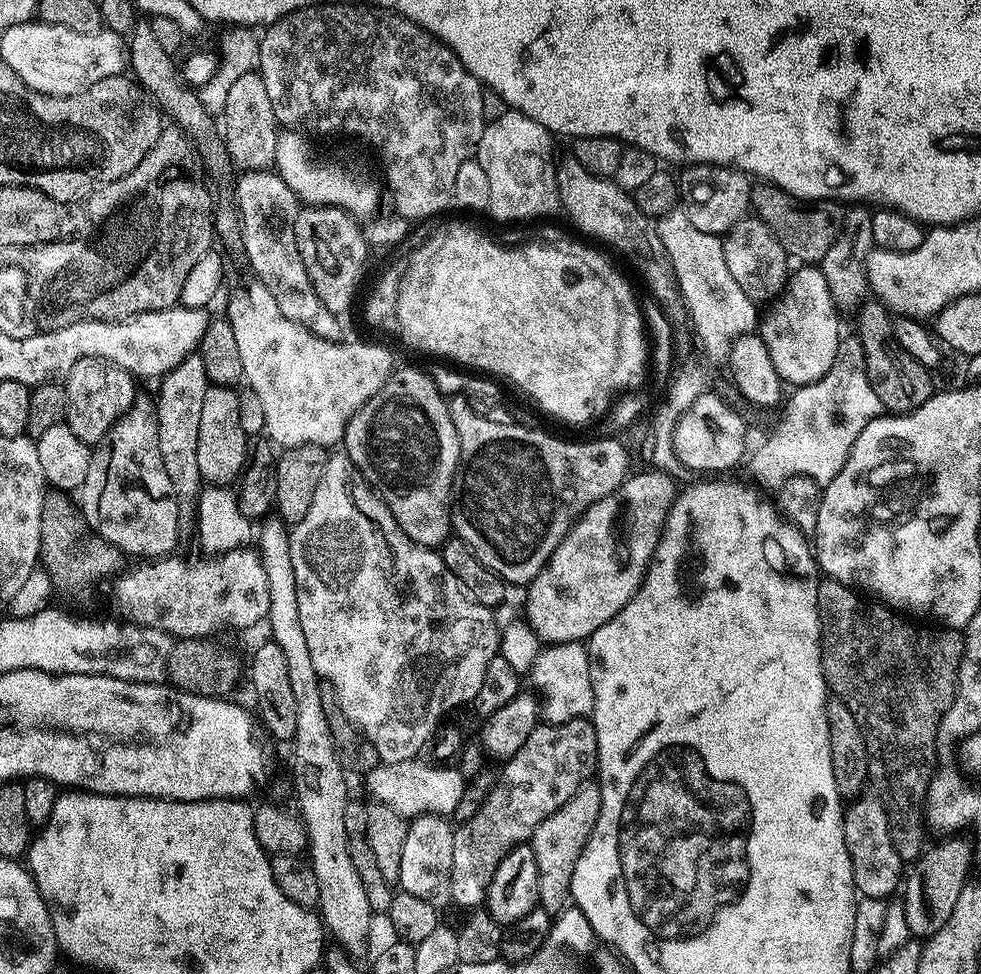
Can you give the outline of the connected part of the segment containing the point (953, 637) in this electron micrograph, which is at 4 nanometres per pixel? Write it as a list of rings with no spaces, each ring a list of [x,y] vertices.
[[[827,578],[821,579],[818,586],[818,618],[820,619],[820,661],[824,671],[824,680],[828,684],[829,693],[835,699],[840,700],[854,714],[858,726],[862,730],[862,738],[866,742],[868,751],[868,779],[871,787],[876,787],[875,795],[882,802],[884,813],[888,819],[888,829],[890,838],[894,842],[894,850],[898,850],[901,861],[915,862],[920,859],[924,844],[924,832],[926,833],[924,819],[924,802],[928,799],[928,787],[932,781],[932,773],[938,767],[936,759],[936,735],[940,719],[946,714],[946,710],[954,702],[956,697],[956,675],[960,669],[960,659],[964,653],[964,634],[963,631],[936,626],[924,626],[928,628],[918,628],[906,620],[902,620],[901,615],[894,615],[893,611],[880,602],[871,602],[866,600],[862,602],[863,597],[855,590],[845,587],[837,580]]]

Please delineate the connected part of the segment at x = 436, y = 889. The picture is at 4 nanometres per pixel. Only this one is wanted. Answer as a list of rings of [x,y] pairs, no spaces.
[[[418,816],[409,823],[406,842],[402,842],[402,870],[399,891],[414,894],[422,902],[430,902],[437,910],[452,904],[450,874],[454,866],[454,828],[443,816]]]

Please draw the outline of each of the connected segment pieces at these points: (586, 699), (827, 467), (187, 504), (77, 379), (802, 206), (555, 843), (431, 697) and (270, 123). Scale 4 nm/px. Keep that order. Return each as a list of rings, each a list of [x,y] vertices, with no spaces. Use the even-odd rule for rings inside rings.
[[[581,641],[541,647],[532,662],[531,676],[532,684],[537,688],[539,715],[547,723],[565,724],[566,721],[591,717],[594,690],[590,682],[588,649]]]
[[[852,334],[852,336],[845,335],[840,341],[838,346],[838,354],[834,358],[834,366],[830,366],[830,370],[825,374],[822,379],[817,380],[815,384],[802,384],[795,389],[796,392],[788,400],[788,410],[784,414],[784,421],[773,430],[768,436],[768,441],[757,450],[756,453],[751,456],[747,461],[748,468],[750,471],[754,472],[756,475],[761,476],[768,484],[773,484],[773,486],[779,486],[784,483],[784,480],[790,479],[794,475],[808,475],[810,478],[814,479],[821,486],[828,484],[833,480],[838,474],[838,470],[842,470],[842,466],[846,466],[846,458],[850,458],[850,450],[854,446],[854,442],[858,438],[858,434],[862,434],[862,430],[866,430],[866,426],[871,420],[875,420],[877,416],[881,415],[885,411],[882,406],[882,402],[878,398],[878,394],[874,394],[874,390],[870,386],[870,378],[866,374],[864,369],[864,351],[862,350],[862,342],[860,341],[859,335]]]
[[[199,355],[187,356],[176,368],[164,373],[160,384],[160,397],[155,397],[156,421],[158,422],[158,450],[162,450],[162,466],[170,477],[172,490],[180,501],[181,517],[195,513],[197,500],[202,491],[198,470],[198,421],[202,414],[202,398],[209,388],[206,372],[202,370]]]
[[[82,358],[74,362],[62,387],[68,399],[66,423],[82,442],[95,446],[104,439],[104,435],[116,424],[117,420],[128,411],[129,404],[136,398],[134,377],[131,372],[98,358]]]
[[[756,182],[752,186],[752,207],[755,219],[760,220],[778,238],[778,242],[783,246],[789,257],[796,262],[819,262],[834,246],[840,233],[844,231],[844,214],[845,209],[835,200],[803,200],[786,190],[782,190],[777,184],[767,182]]]
[[[585,782],[573,796],[546,822],[534,830],[530,841],[534,850],[534,862],[538,862],[538,904],[550,914],[559,914],[569,907],[572,899],[572,879],[574,866],[578,866],[578,858],[582,858],[582,850],[586,850],[586,842],[594,834],[594,826],[598,822],[598,814],[602,810],[602,794],[596,782]]]
[[[347,454],[329,455],[326,466],[322,470],[322,478],[318,478],[318,490],[314,490],[314,502],[310,502],[310,510],[306,510],[306,518],[302,522],[291,525],[290,566],[294,570],[294,582],[298,594],[298,618],[302,622],[302,634],[306,638],[306,646],[310,650],[310,658],[314,661],[314,670],[321,680],[330,682],[336,691],[336,701],[346,714],[351,724],[360,729],[363,736],[378,750],[381,761],[385,764],[406,762],[419,757],[422,742],[430,738],[430,734],[445,719],[451,708],[460,708],[463,704],[471,705],[482,686],[482,677],[486,675],[486,665],[490,658],[498,655],[500,650],[500,628],[494,617],[493,609],[482,606],[470,590],[454,574],[446,571],[444,557],[439,551],[423,548],[413,542],[396,524],[396,519],[384,505],[379,492],[372,488],[364,476],[354,466]]]
[[[259,71],[243,74],[230,88],[222,115],[222,135],[233,169],[241,173],[263,172],[275,165],[278,121]]]

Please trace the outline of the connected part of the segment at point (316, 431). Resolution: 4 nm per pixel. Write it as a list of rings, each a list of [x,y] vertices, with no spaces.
[[[252,282],[252,285],[248,288],[248,293],[240,292],[229,302],[226,319],[230,322],[230,326],[234,326],[234,338],[238,341],[238,354],[242,357],[244,380],[246,384],[252,387],[253,393],[251,392],[251,395],[254,397],[254,400],[254,395],[256,395],[256,400],[260,403],[261,410],[264,411],[264,428],[268,431],[265,432],[267,439],[271,440],[273,445],[279,446],[281,449],[302,446],[303,444],[339,445],[344,439],[344,431],[352,415],[370,398],[374,398],[374,394],[378,394],[380,387],[388,381],[388,377],[394,371],[394,363],[392,364],[392,358],[394,359],[393,353],[383,343],[381,345],[344,344],[345,342],[333,342],[318,338],[310,330],[298,326],[298,322],[290,322],[290,318],[286,318],[286,314],[282,314],[282,310],[278,310],[278,302],[274,302],[274,294],[270,294],[270,290],[266,290],[266,286],[259,282]]]

